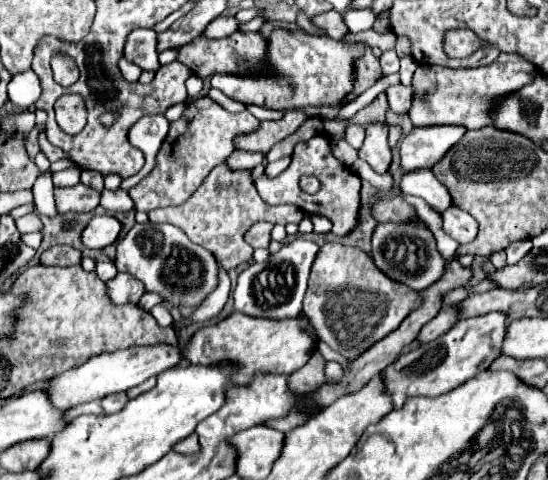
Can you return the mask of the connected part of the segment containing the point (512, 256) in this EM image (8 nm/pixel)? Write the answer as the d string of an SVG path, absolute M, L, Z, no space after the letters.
M524 239L524 241L516 241L516 243L512 243L512 245L506 249L508 265L514 265L514 263L516 263L520 257L524 257L530 249L532 249L532 241L530 241L530 239Z

